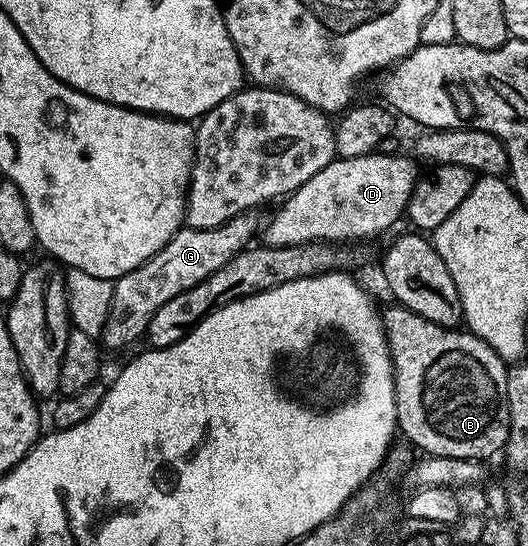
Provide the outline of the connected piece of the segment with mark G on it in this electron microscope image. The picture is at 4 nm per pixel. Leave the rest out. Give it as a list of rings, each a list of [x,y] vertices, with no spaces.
[[[255,212],[238,214],[217,228],[178,230],[161,252],[145,260],[145,264],[133,268],[133,272],[114,279],[113,304],[101,335],[102,345],[111,350],[123,350],[138,338],[140,341],[146,335],[149,320],[153,320],[153,312],[157,312],[161,304],[173,300],[173,296],[181,296],[181,292],[189,292],[193,284],[201,284],[201,280],[213,276],[217,268],[225,268],[233,256],[256,241],[261,230],[257,215]]]

